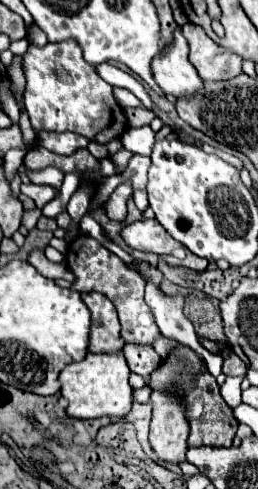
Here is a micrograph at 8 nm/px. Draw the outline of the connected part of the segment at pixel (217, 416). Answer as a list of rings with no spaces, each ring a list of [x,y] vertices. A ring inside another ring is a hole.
[[[178,344],[166,360],[160,362],[160,366],[152,372],[150,378],[150,388],[152,390],[162,390],[162,392],[174,392],[178,398],[182,398],[186,420],[190,424],[190,436],[188,436],[188,446],[232,446],[232,440],[236,436],[238,420],[234,418],[232,410],[220,396],[220,386],[216,384],[216,378],[208,372],[206,362],[186,344]]]

